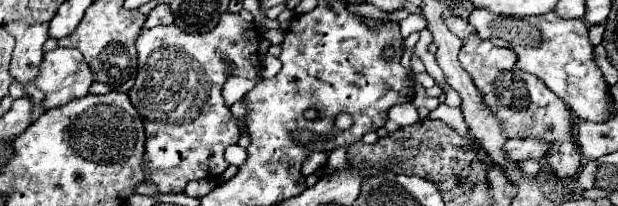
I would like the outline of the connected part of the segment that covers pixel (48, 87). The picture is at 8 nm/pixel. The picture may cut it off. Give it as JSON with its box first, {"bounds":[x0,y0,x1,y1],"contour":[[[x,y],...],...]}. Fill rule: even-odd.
{"bounds":[36,48,92,108],"contour":[[[56,48],[44,54],[36,86],[46,94],[44,108],[64,106],[66,102],[86,96],[92,84],[92,72],[76,48]]]}

